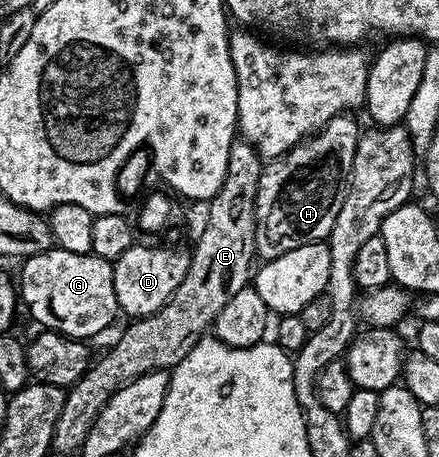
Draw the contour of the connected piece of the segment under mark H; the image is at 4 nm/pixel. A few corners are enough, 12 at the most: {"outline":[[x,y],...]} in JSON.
{"outline":[[351,118],[264,165],[255,252],[331,235],[361,133]]}

